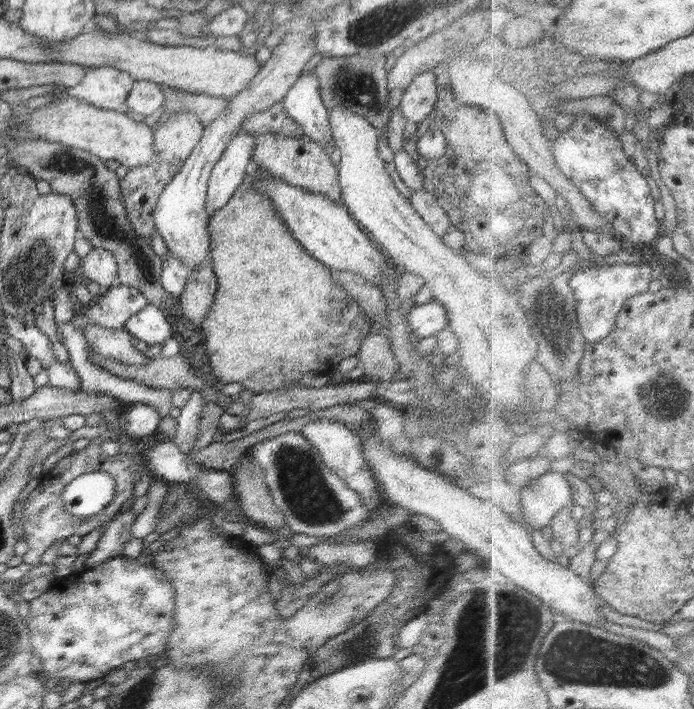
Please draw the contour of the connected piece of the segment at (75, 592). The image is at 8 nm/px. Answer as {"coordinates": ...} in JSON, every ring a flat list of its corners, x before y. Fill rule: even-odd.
{"coordinates":[[124,556,114,557,107,562,100,564,98,567,87,569,83,573,73,573,54,580,54,584,49,592,43,594,35,600,28,601,28,619,26,629,30,631,30,648,34,651,34,660,38,666,41,676,50,678,54,677,59,679,62,683,89,683,102,679,110,670,121,667,125,662,130,660,140,660,146,656,153,656,155,654,166,653,166,646,169,640,169,634,172,632,173,623,175,622,175,598,176,592,172,582,168,581,167,576,162,570,156,569,152,565,144,566,136,559,126,558]]}

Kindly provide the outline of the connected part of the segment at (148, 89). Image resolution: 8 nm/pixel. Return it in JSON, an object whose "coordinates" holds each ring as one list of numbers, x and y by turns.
{"coordinates":[[148,80,135,81,124,107,136,118,151,117,166,104,164,90,162,85]]}

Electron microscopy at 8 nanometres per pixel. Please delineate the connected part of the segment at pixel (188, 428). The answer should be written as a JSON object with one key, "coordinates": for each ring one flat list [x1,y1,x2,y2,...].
{"coordinates":[[192,391,190,401,181,408,181,414,177,418,178,427,173,441,180,450,186,453,190,452,190,449,194,447,194,441,203,432,200,414,206,402,207,400,199,391]]}

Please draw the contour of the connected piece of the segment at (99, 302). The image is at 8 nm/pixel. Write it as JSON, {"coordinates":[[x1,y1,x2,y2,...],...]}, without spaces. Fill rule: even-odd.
{"coordinates":[[112,285,110,290,104,290,87,305,82,314,76,314,70,323,80,330,84,330,82,325,86,324,86,321,94,321,104,328,122,329,130,316,138,314,146,305,148,299,138,289]]}

